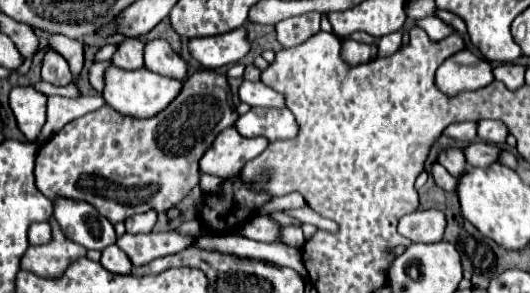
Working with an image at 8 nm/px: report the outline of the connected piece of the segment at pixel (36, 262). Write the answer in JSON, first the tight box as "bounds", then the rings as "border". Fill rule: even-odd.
{"bounds":[21,219,87,277],"border":[[[55,219],[49,221],[53,227],[53,239],[47,245],[31,245],[23,259],[21,259],[21,269],[27,269],[31,273],[37,273],[39,277],[61,277],[65,273],[65,267],[71,265],[75,259],[83,257],[87,253],[85,247],[69,241]]]}

